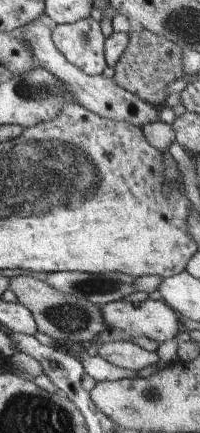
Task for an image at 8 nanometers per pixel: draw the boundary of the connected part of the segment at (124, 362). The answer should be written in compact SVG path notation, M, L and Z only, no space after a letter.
M131 340L100 343L97 353L97 356L102 357L111 365L135 371L143 369L148 365L153 366L159 361L156 351L147 351L135 344L135 342L131 342Z

